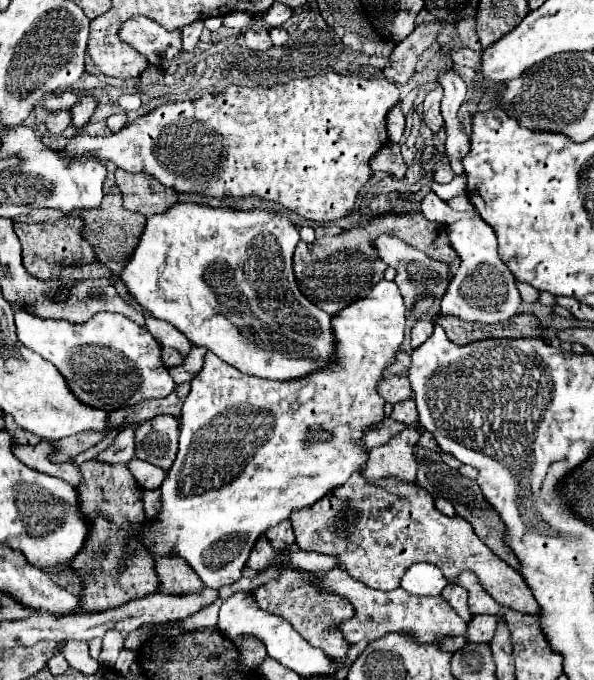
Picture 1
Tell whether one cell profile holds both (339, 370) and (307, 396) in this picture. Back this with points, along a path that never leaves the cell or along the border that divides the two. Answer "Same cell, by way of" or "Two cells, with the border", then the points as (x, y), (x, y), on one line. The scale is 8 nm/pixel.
Same cell, by way of (330, 379), (310, 382)

